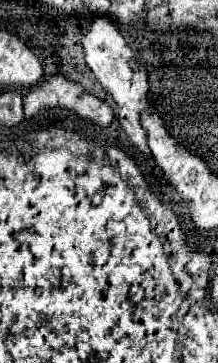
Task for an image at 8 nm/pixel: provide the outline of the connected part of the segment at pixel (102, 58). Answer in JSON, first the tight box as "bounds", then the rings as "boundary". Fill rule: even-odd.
{"bounds":[83,17,151,155],"boundary":[[[105,17],[95,19],[93,25],[83,35],[83,51],[85,51],[85,61],[91,67],[91,71],[95,73],[97,81],[113,97],[113,101],[117,105],[119,123],[121,123],[123,131],[127,133],[129,141],[141,153],[151,155],[149,153],[149,147],[147,147],[147,131],[141,125],[141,111],[147,111],[149,109],[149,99],[147,99],[147,95],[149,95],[147,71],[135,61],[133,51],[125,43],[125,39],[119,33],[117,25],[111,23],[109,19],[105,19]]]}

